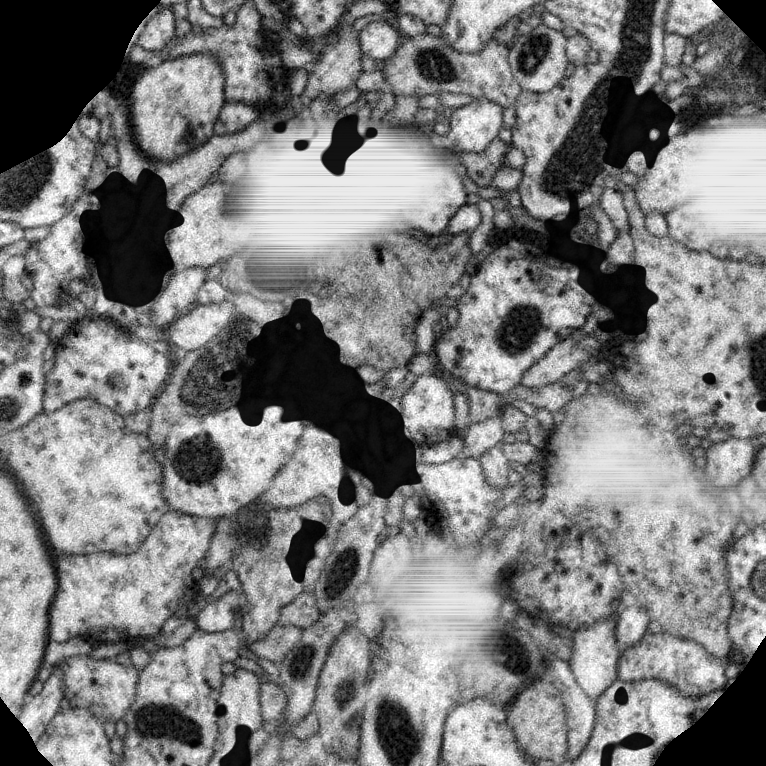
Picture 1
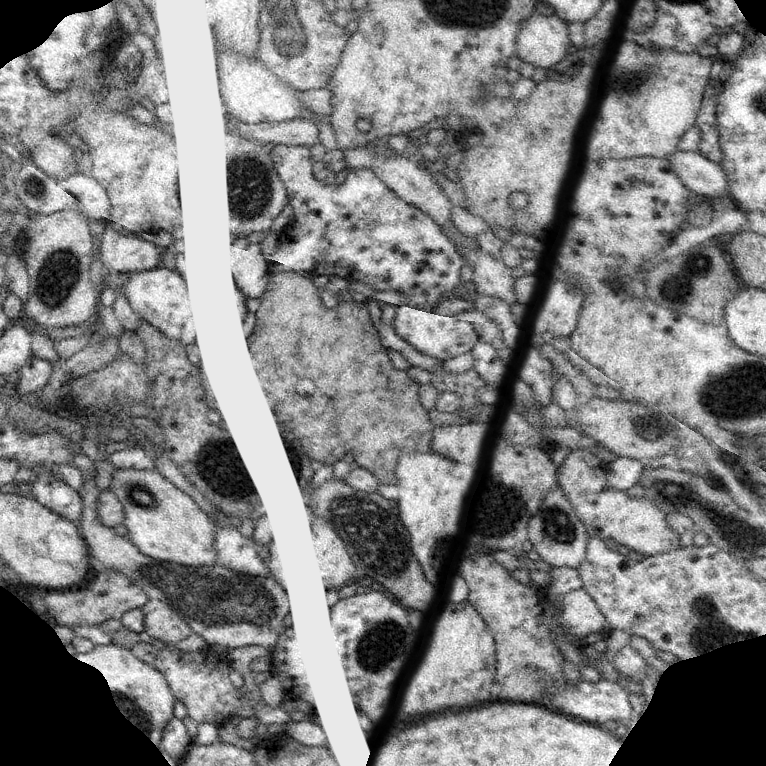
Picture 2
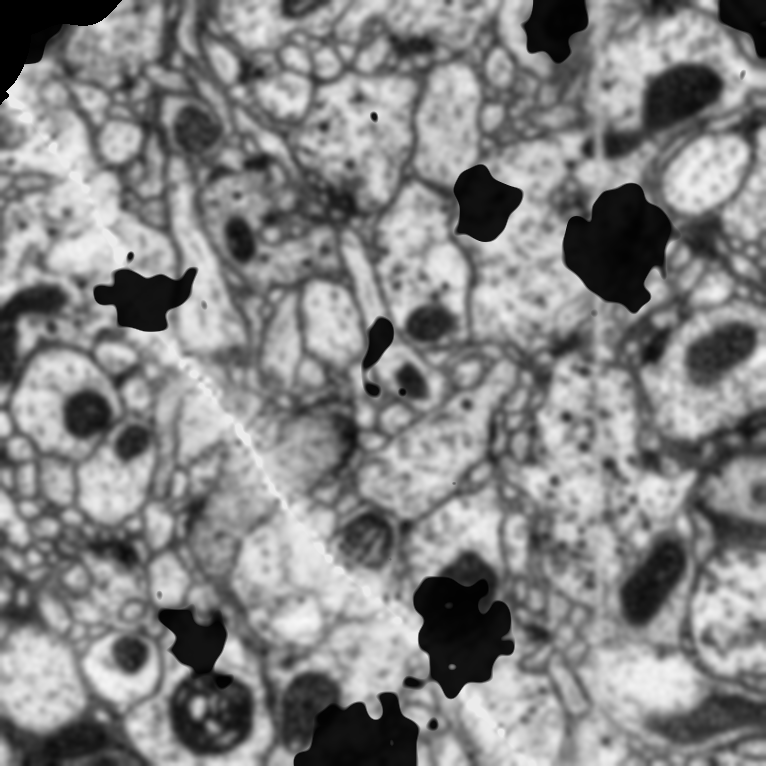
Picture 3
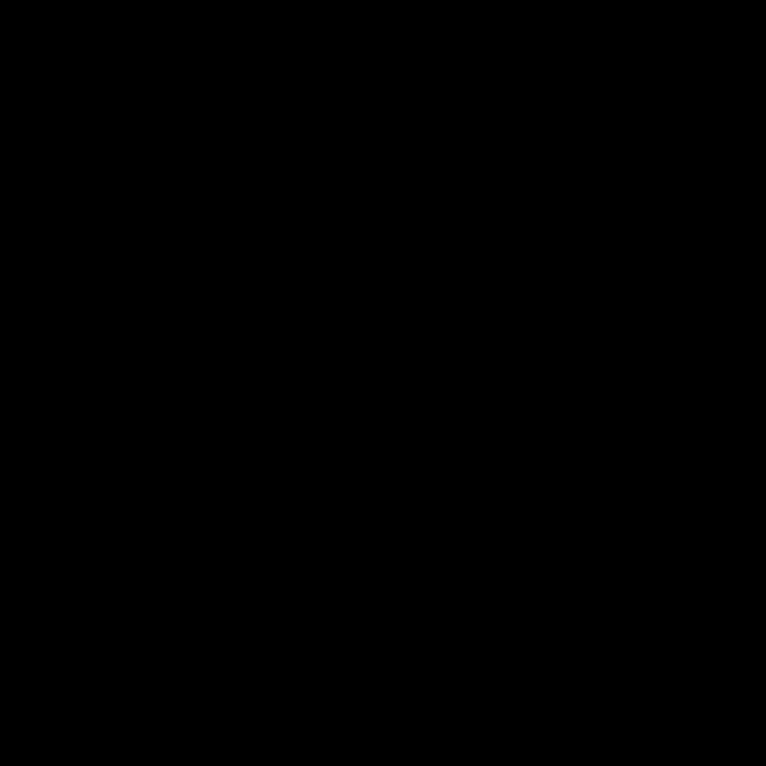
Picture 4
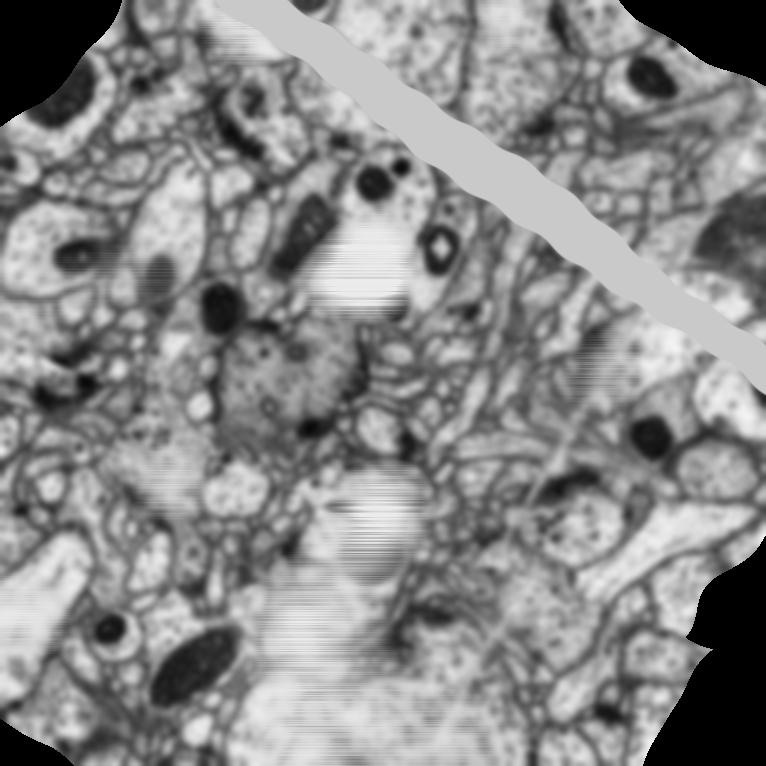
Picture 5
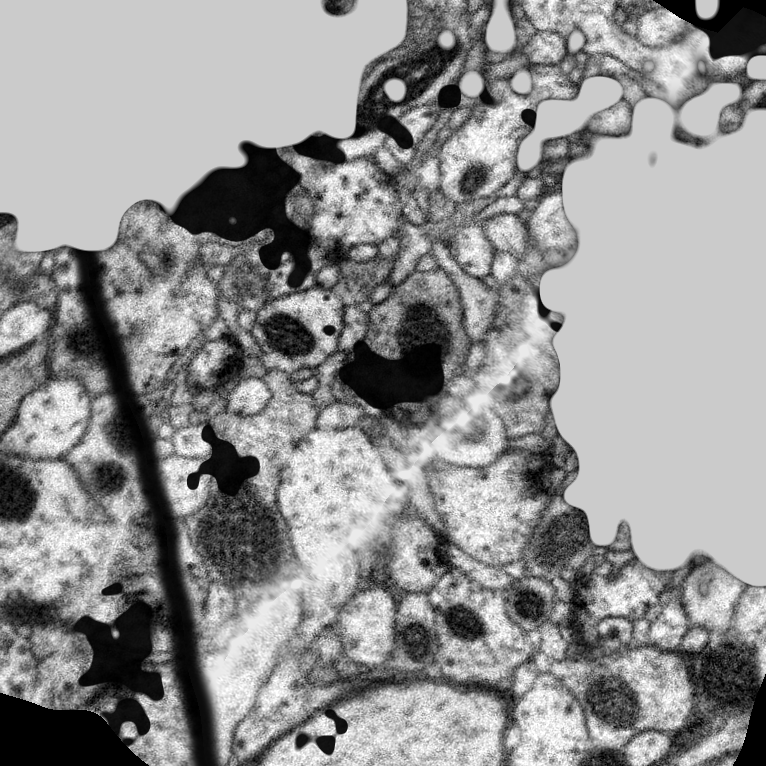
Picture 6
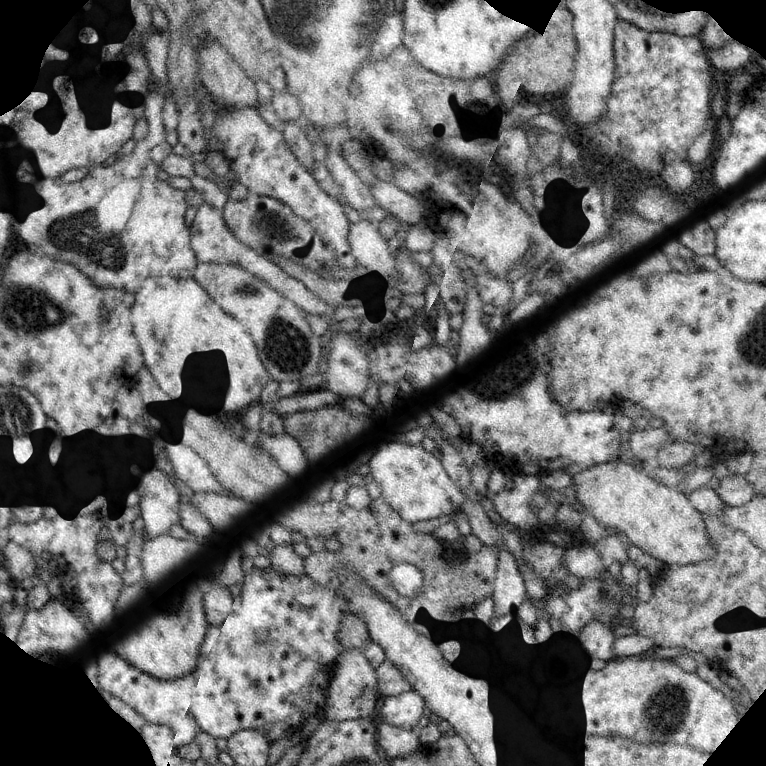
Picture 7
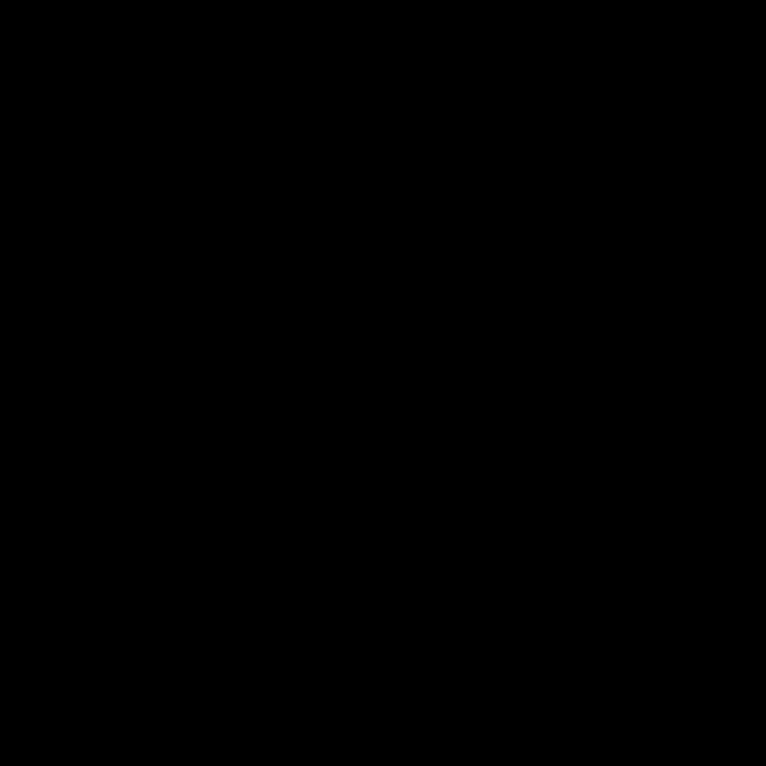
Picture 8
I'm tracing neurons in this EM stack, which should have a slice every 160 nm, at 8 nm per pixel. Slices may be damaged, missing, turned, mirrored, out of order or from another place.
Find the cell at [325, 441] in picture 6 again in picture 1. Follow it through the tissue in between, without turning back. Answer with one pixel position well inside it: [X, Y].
[215, 465]

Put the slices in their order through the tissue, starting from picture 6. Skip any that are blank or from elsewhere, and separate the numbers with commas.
6, 2, 1, 5, 7, 3

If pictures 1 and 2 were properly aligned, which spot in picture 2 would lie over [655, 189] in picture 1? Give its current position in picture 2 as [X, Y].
[266, 99]

